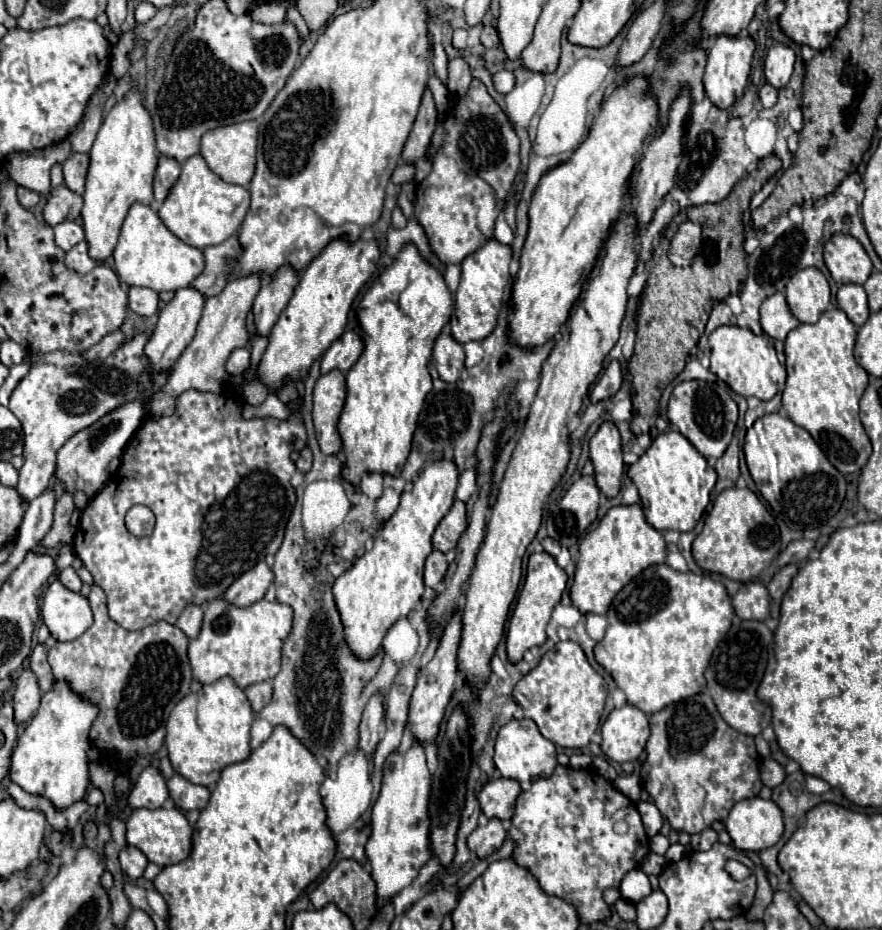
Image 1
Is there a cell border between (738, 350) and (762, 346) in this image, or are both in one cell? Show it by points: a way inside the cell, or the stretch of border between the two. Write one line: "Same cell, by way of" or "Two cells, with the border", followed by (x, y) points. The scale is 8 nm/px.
Same cell, by way of (749, 355)

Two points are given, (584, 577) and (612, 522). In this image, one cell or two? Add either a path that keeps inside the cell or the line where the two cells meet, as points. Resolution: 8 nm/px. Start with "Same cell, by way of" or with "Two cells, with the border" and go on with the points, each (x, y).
Same cell, by way of (603, 552)

